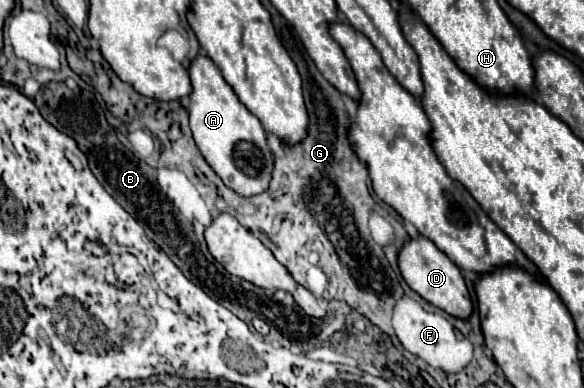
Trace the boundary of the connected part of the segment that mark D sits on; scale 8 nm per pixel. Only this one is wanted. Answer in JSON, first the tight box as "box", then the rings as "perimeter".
{"box":[397,236,473,318],"perimeter":[[[425,236],[409,238],[397,254],[397,266],[401,270],[403,280],[421,298],[425,298],[427,302],[431,302],[433,306],[445,310],[447,314],[451,314],[455,318],[469,318],[471,316],[473,302],[469,298],[469,290],[465,286],[461,270],[443,252],[439,252],[431,240],[427,240]]]}

